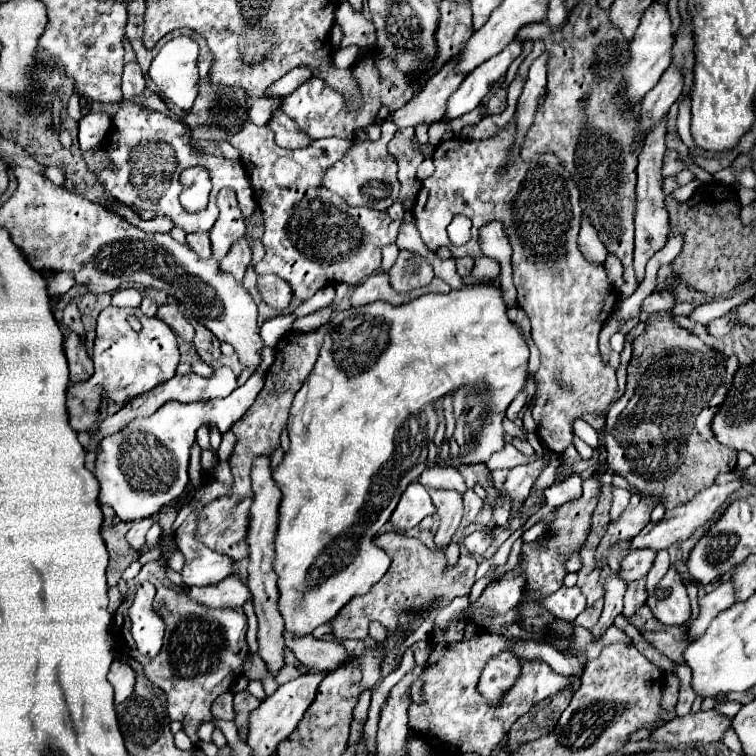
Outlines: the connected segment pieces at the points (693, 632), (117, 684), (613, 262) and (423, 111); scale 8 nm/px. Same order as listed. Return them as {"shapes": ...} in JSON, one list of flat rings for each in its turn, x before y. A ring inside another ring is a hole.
{"shapes":[[[724,581,720,585,716,585,710,593,706,593,702,599,700,599,700,613,698,617,686,627,686,635,690,641,698,639,706,627,710,625,710,621,722,613,724,609,732,607,734,605,734,591,732,591,732,585,730,581]],[[120,661,112,663,110,673,108,673,108,681,114,687,114,703,116,705,132,695,134,679,136,679,136,675,134,675,134,669,130,665,120,663]],[[608,255,604,267,611,285,614,288,620,287,623,283,624,269,622,263,618,261,618,257,616,257,616,255]],[[454,59,448,61,428,83,424,89,410,99,404,107,394,111,392,121,402,127,416,127,420,123,432,125,444,117,446,101,448,97,458,89,458,85,464,81,464,77,458,77,454,73]]]}

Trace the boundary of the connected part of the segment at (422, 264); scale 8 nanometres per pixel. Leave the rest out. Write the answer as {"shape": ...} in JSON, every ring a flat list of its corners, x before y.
{"shape":[[402,249,396,263,388,271,388,277,394,291,408,293,412,289,428,285,434,277,434,271,432,265,422,255]]}

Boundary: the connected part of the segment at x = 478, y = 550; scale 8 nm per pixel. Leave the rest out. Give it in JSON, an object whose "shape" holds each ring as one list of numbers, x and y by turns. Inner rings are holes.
{"shape":[[474,531,472,535,466,537,464,547,472,555,484,555,484,551,492,545,492,541,494,541,494,533,492,531]]}

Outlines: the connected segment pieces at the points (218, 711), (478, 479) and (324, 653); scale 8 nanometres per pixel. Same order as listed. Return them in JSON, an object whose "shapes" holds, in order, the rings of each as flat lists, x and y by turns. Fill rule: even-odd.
{"shapes":[[[228,691,226,695,220,695,216,703,212,705,212,717,214,719,232,719,234,717,234,693]],[[460,465,458,471,460,471,460,475,464,477,464,481,466,481,466,485,470,489,474,485,482,485,484,487,484,491,488,493,486,505,484,505,486,509,492,509,492,507,496,507,496,503,500,503,498,501,500,489,496,489,494,479,492,479,492,473,490,473,490,469,486,465]],[[284,631,284,641,302,665,322,673,328,673,350,659,350,653,338,641,322,641,312,635,296,637,288,631]]]}

